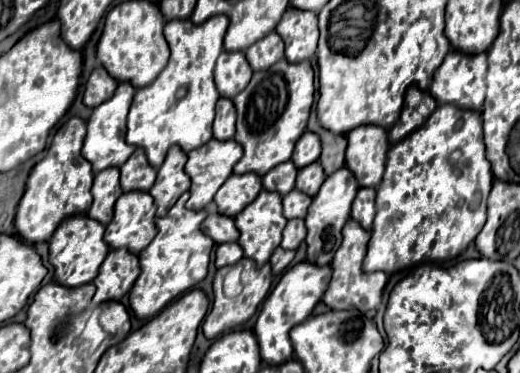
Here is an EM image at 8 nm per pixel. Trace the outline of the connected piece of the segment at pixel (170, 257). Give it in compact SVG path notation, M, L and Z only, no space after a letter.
M189 193L181 195L179 201L171 207L171 211L165 217L155 221L157 235L139 253L141 275L137 277L137 281L129 293L129 303L131 303L131 309L137 319L155 317L167 303L171 303L175 297L179 297L189 287L203 281L207 275L213 241L199 231L199 225L207 217L207 213L185 209L187 199L189 199Z

